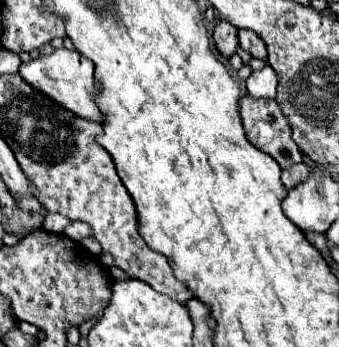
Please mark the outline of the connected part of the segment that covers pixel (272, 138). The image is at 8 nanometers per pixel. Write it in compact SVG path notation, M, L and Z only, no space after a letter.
M246 95L240 99L240 113L242 113L242 123L244 123L246 137L250 139L250 143L254 143L264 153L272 155L282 169L302 161L304 155L298 149L298 145L294 145L294 139L290 137L290 125L274 99L254 99L254 97Z

